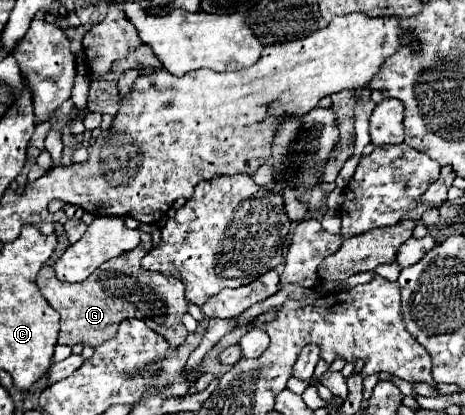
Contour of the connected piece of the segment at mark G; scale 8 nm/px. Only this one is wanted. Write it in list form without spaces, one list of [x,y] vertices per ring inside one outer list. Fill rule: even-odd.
[[[140,243],[136,249],[122,253],[116,259],[106,261],[106,265],[100,265],[86,281],[82,283],[64,283],[56,277],[46,279],[46,267],[38,273],[38,289],[42,297],[62,315],[60,319],[60,345],[88,345],[98,347],[104,341],[112,339],[118,331],[118,325],[128,319],[136,317],[142,319],[150,329],[164,335],[170,347],[178,347],[184,343],[188,331],[182,325],[182,317],[188,313],[188,303],[184,297],[184,283],[176,277],[164,277],[160,273],[152,273],[140,267],[142,257],[152,249],[152,243]],[[130,277],[146,277],[146,281],[132,281]]]

